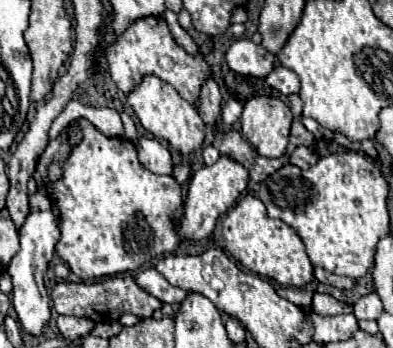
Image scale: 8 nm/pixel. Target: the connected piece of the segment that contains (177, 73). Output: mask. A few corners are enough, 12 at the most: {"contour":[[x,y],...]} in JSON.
{"contour":[[163,16],[105,28],[111,78],[129,94],[155,74],[195,102],[209,66]]}

